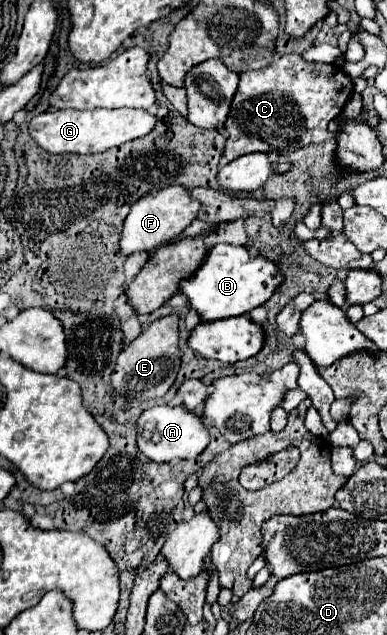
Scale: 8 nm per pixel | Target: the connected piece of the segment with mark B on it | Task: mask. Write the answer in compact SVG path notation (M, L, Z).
M216 244L198 272L192 278L182 280L180 290L188 296L190 306L202 316L202 320L224 320L248 314L270 300L282 282L274 274L278 274L278 266L272 260L264 256L252 256L244 246Z

